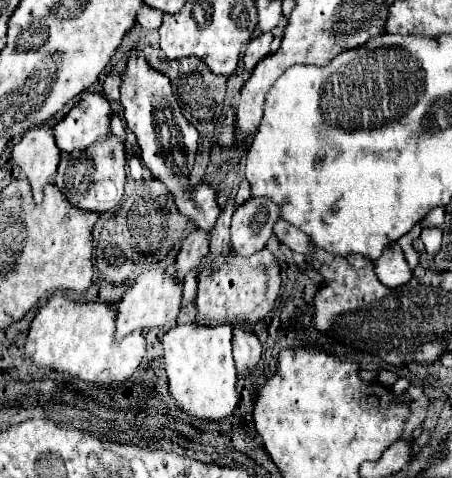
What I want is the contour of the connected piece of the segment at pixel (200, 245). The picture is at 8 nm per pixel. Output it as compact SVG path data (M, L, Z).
M199 229L189 233L189 237L183 239L179 255L177 255L177 261L175 261L177 279L183 281L185 273L191 267L197 267L201 263L201 257L207 255L207 253L209 253L209 233L199 231Z

